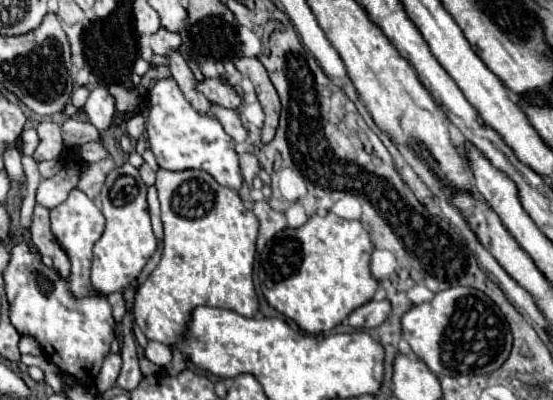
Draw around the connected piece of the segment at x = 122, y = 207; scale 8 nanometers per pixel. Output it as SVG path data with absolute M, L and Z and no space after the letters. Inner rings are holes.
M122 164L116 168L100 194L102 214L106 218L106 230L102 238L94 244L94 260L92 260L92 286L108 296L112 292L120 292L132 280L136 280L146 266L148 258L156 252L156 236L152 232L148 204L146 204L146 184L142 182L138 170L132 164Z

